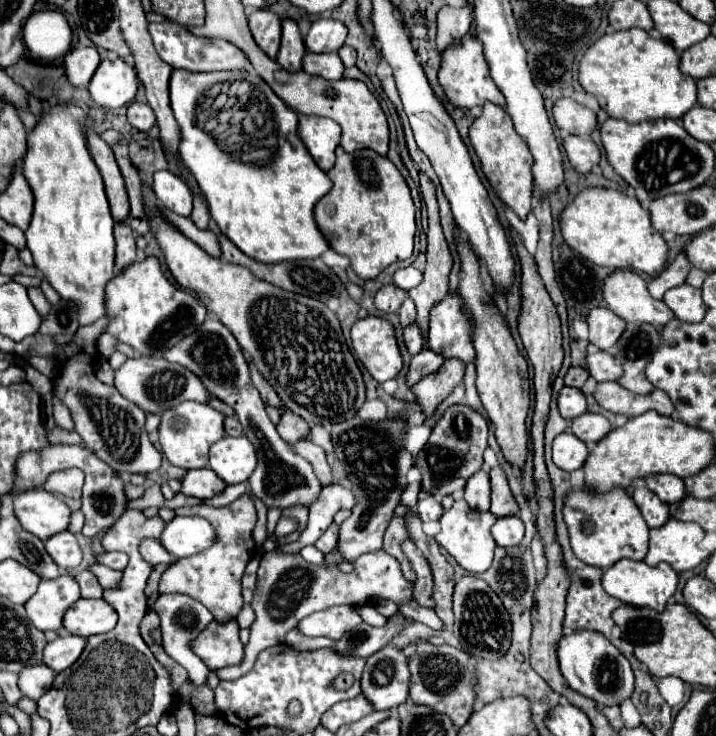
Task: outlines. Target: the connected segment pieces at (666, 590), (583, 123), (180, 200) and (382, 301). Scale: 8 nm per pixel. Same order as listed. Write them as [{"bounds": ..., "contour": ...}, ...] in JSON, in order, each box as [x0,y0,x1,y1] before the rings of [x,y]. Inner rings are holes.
[{"bounds":[603,559,677,611],"contour":[[[623,559],[623,561],[617,561],[613,567],[609,567],[603,573],[603,589],[611,597],[621,599],[627,605],[649,607],[649,609],[655,609],[655,611],[663,611],[667,601],[671,599],[671,595],[677,589],[677,573],[667,563],[659,563],[657,567],[649,567],[643,561]]]},{"bounds":[553,97,597,137],"contour":[[[567,97],[553,103],[553,119],[561,131],[579,137],[589,135],[597,125],[597,117],[589,107]]]},{"bounds":[153,171,193,215],"contour":[[[157,171],[153,177],[153,191],[163,207],[177,215],[191,215],[193,195],[189,187],[171,171]]]},{"bounds":[375,283,407,313],"contour":[[[391,283],[391,285],[385,285],[383,289],[377,291],[377,295],[375,295],[375,307],[379,311],[383,311],[383,313],[399,311],[399,307],[401,307],[401,303],[405,299],[407,299],[407,293]]]}]

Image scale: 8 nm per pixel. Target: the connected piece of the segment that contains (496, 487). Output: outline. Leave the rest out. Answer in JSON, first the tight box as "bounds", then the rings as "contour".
{"bounds":[489,465,519,517],"contour":[[[497,465],[489,471],[491,477],[491,513],[497,517],[505,517],[505,515],[515,515],[519,511],[515,497],[509,489],[507,477],[503,473],[503,469]]]}

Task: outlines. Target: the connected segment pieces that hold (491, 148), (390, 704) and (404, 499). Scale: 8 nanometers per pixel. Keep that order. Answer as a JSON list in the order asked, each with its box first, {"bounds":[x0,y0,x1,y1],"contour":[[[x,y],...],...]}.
[{"bounds":[469,103,533,219],"contour":[[[485,103],[481,117],[477,117],[469,129],[469,139],[481,161],[481,169],[483,169],[489,185],[495,189],[497,197],[509,209],[513,209],[519,215],[519,219],[525,219],[527,213],[531,211],[533,155],[527,147],[527,143],[521,139],[521,135],[517,135],[517,131],[513,129],[511,117],[499,105]]]},{"bounds":[361,645,409,711],"contour":[[[387,645],[367,659],[361,693],[375,711],[393,709],[409,697],[409,669],[401,649]]]},{"bounds":[401,483,419,509],"contour":[[[411,483],[403,489],[403,495],[401,495],[401,505],[407,505],[411,509],[415,509],[415,503],[419,501],[419,483]]]}]

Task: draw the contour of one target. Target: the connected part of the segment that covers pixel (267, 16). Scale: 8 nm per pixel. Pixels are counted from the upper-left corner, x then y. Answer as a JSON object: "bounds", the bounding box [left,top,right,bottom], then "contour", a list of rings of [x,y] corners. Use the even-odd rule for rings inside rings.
{"bounds":[249,9,281,59],"contour":[[[257,9],[249,15],[249,29],[257,45],[271,59],[275,59],[279,51],[279,39],[281,39],[281,19],[267,9]]]}

